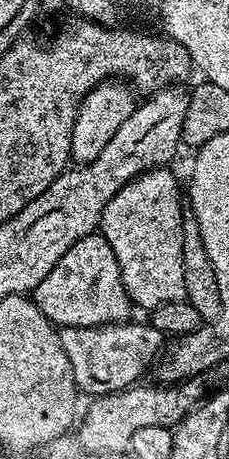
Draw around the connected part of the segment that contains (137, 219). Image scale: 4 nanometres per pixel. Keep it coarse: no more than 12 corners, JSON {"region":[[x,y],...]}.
{"region":[[167,166],[104,207],[137,308],[186,299],[182,183]]}

